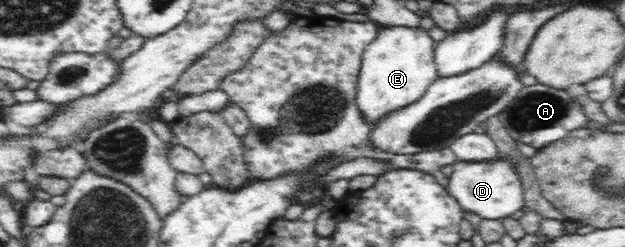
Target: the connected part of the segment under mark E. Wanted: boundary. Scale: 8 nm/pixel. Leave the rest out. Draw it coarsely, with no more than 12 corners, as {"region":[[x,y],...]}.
{"region":[[381,27],[354,104],[376,128],[438,78],[424,29]]}

